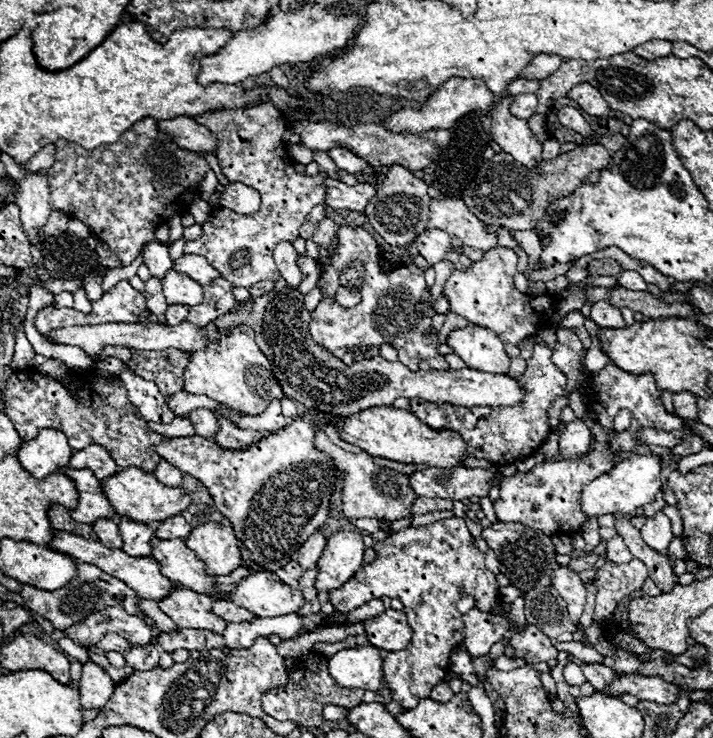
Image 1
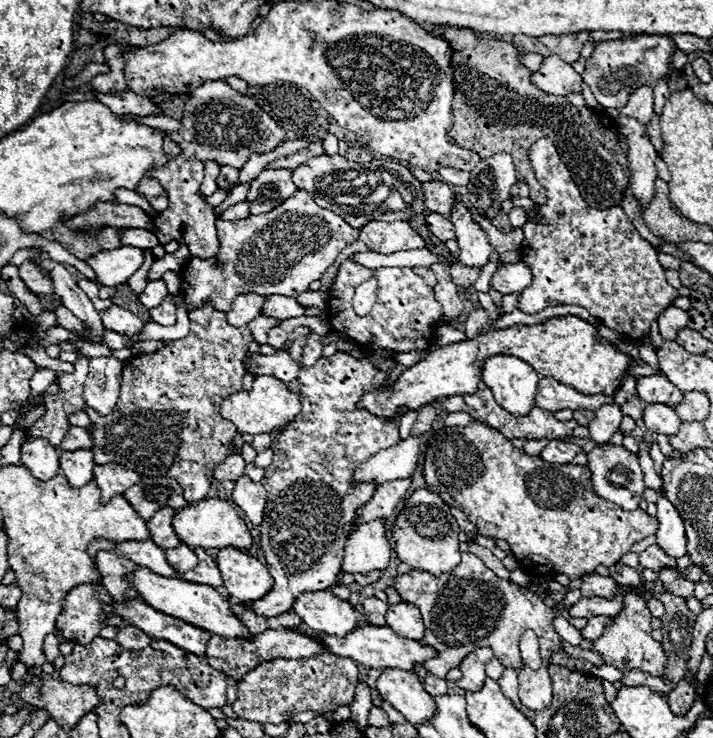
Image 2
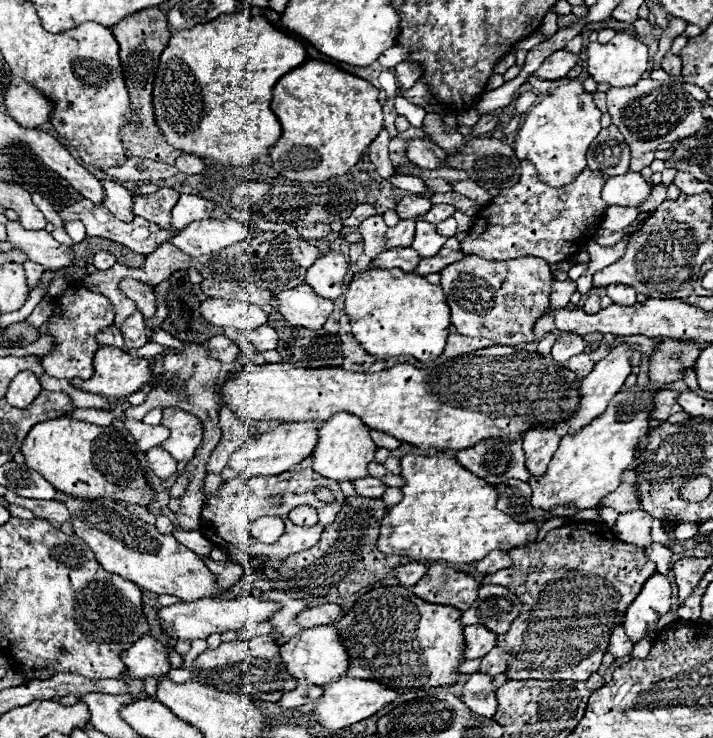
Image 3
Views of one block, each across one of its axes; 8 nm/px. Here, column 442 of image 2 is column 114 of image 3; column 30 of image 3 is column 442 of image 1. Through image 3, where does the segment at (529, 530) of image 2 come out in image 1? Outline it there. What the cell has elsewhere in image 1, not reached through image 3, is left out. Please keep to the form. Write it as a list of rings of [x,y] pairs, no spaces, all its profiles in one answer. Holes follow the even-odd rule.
[[[376,406],[346,418],[340,438],[344,442],[358,444],[362,450],[366,450],[372,456],[380,456],[404,464],[454,468],[454,466],[462,466],[462,456],[466,456],[466,444],[462,442],[460,434],[452,430],[434,430],[422,424],[410,410],[400,410],[394,406]]]

